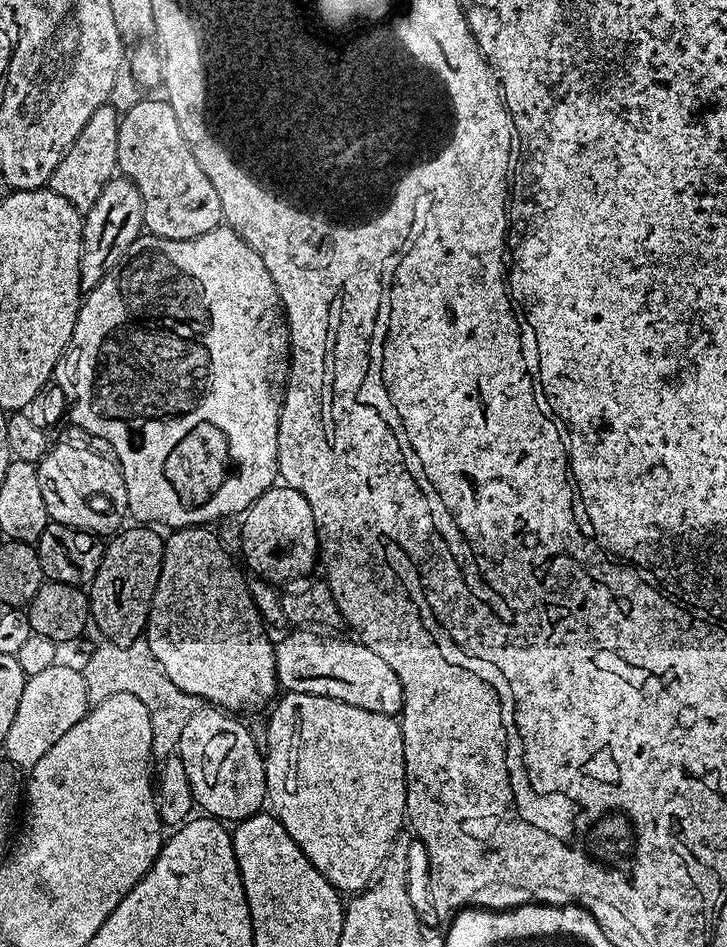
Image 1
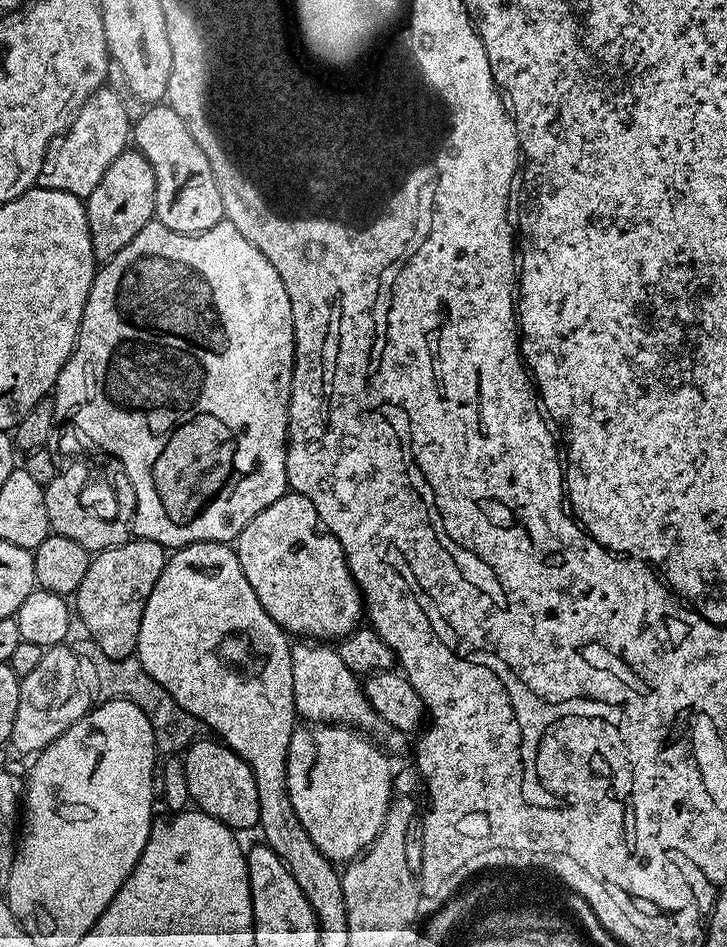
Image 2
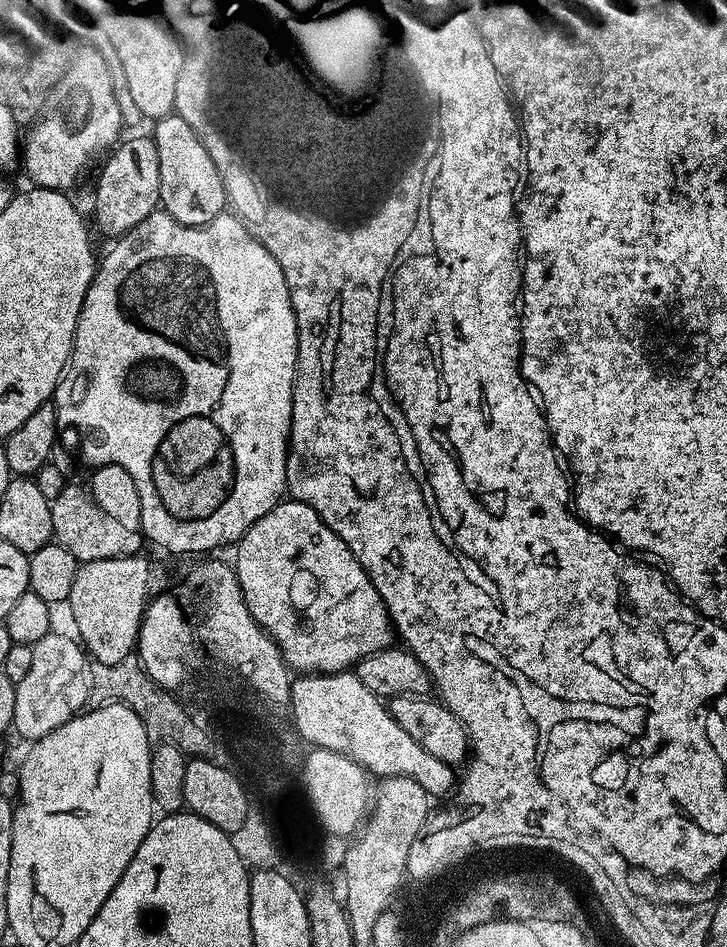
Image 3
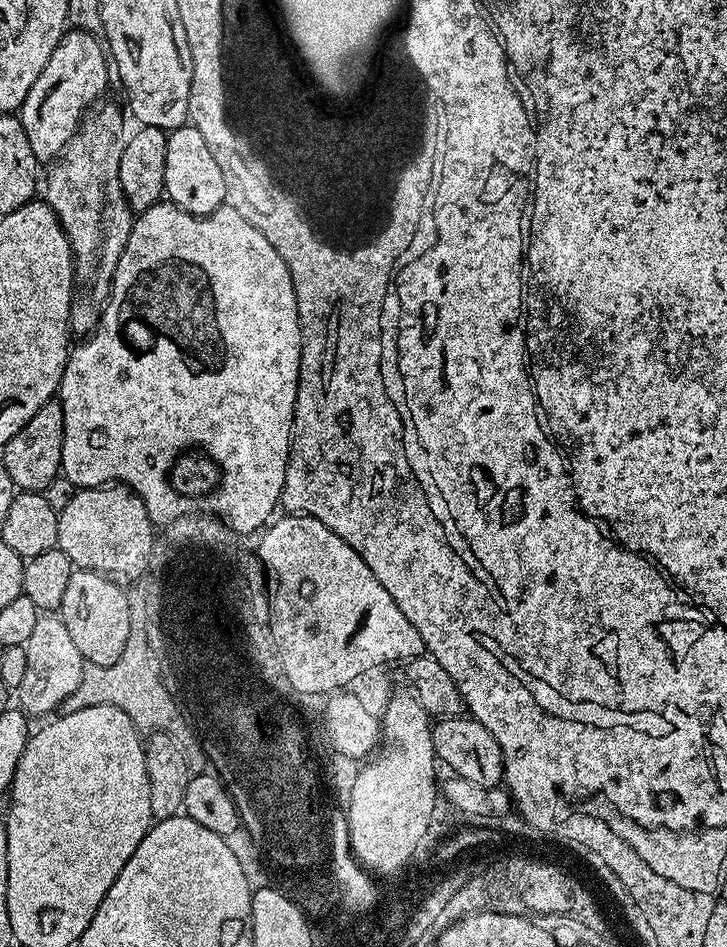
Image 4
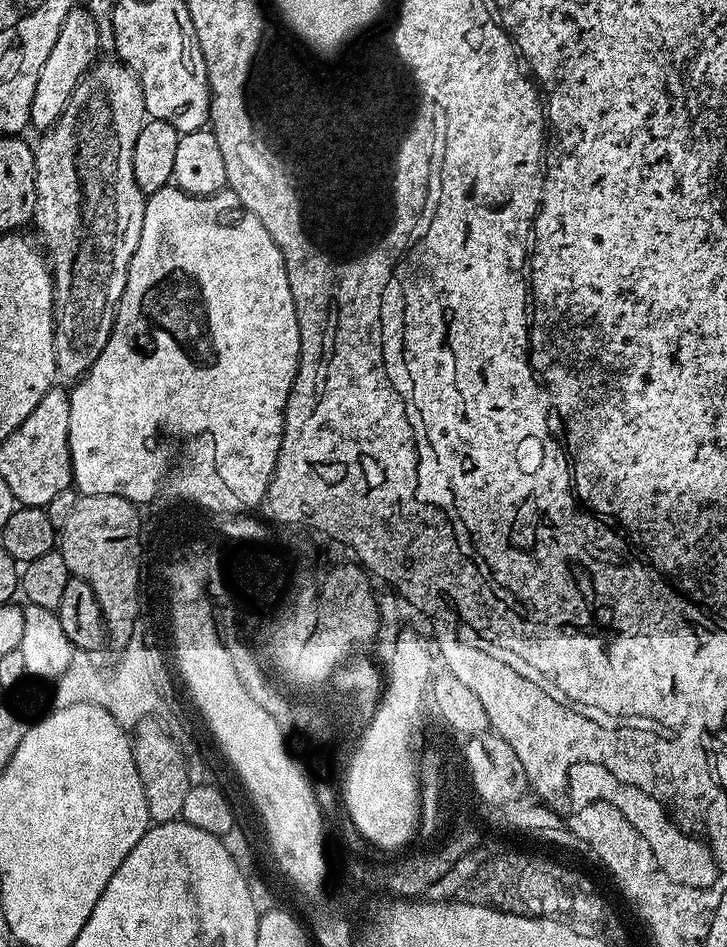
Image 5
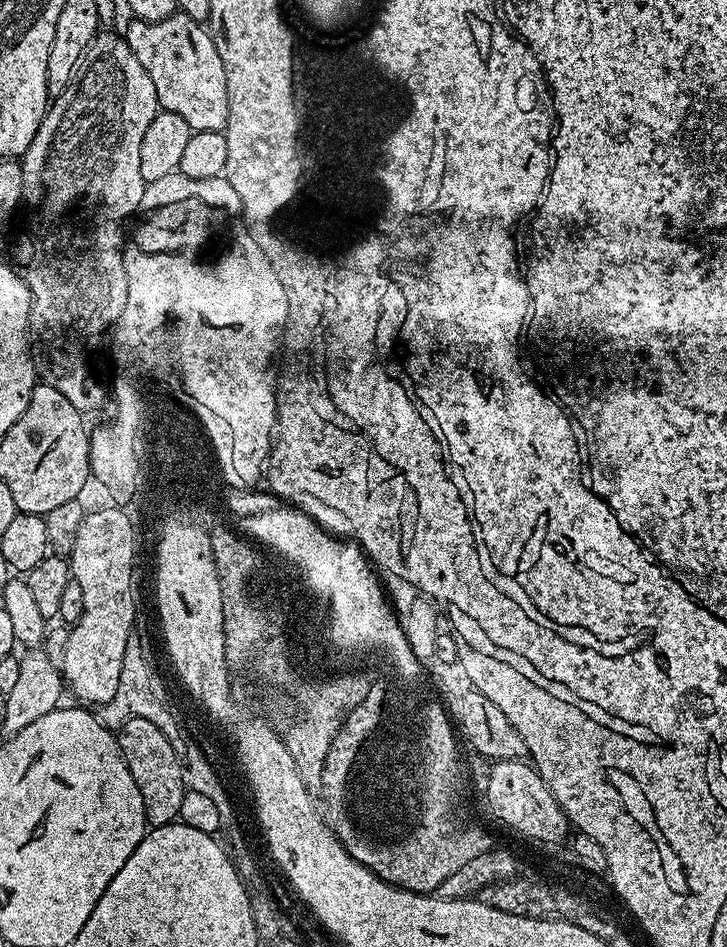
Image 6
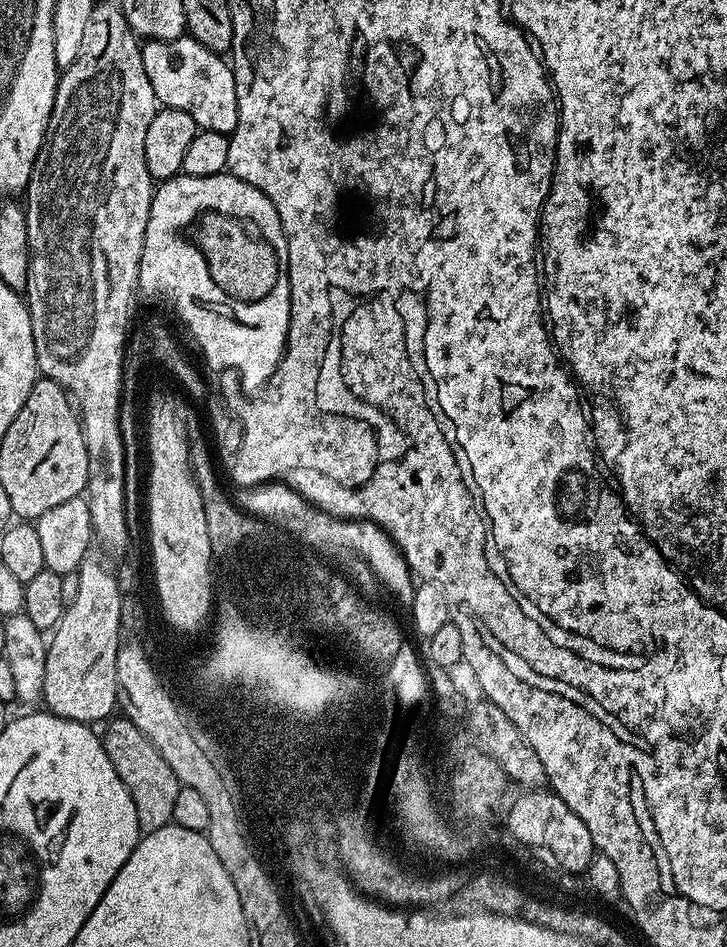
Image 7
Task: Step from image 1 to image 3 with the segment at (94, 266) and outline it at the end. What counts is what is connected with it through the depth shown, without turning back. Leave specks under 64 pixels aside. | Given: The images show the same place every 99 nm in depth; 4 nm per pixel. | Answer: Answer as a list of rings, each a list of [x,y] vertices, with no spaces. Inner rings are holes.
[[[148,135],[132,136],[126,140],[111,149],[110,155],[103,161],[104,169],[96,184],[96,212],[112,238],[123,236],[161,207],[162,170],[158,164],[155,139]]]

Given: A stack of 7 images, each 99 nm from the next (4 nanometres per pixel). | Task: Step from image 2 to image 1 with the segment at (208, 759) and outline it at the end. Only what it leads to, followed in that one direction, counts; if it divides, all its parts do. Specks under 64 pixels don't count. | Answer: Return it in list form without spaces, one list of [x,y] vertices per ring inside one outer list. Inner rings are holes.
[[[215,706],[201,707],[186,722],[178,749],[199,811],[221,822],[235,821],[236,812],[243,820],[250,818],[265,807],[268,798],[261,745],[256,745],[251,730],[240,720]]]

